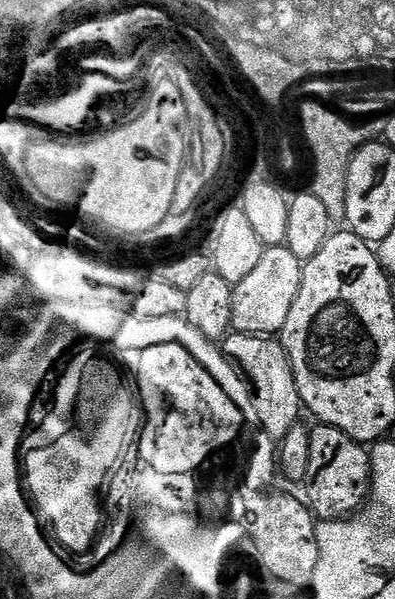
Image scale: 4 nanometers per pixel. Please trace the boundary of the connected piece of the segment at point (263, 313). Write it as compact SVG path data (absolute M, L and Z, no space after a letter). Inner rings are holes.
M271 246L264 250L261 262L232 287L232 329L245 336L271 338L279 334L301 290L303 267L285 246Z

